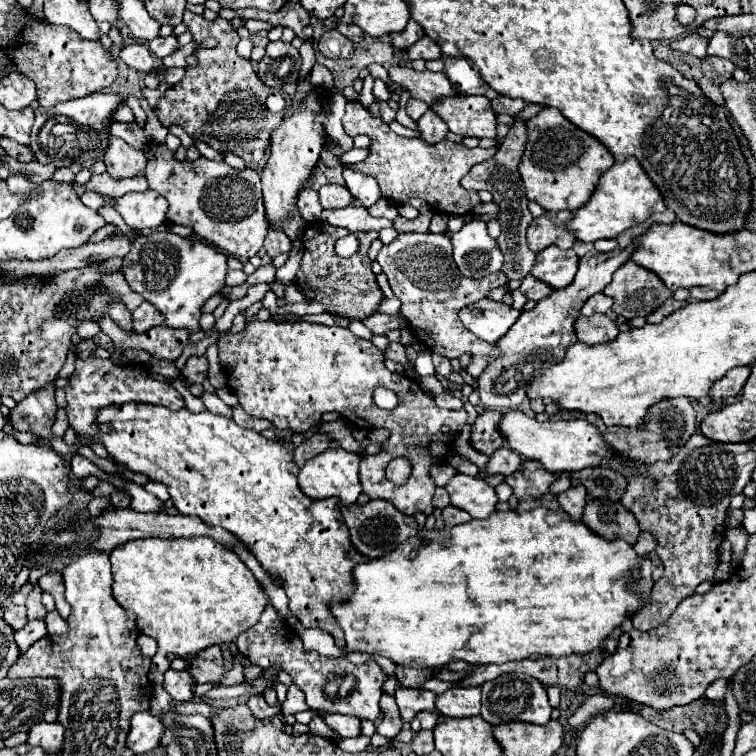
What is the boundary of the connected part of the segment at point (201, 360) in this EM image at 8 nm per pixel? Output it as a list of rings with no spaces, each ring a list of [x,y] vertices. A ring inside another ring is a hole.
[[[190,356],[182,374],[194,384],[202,384],[208,376],[208,358],[206,356]]]

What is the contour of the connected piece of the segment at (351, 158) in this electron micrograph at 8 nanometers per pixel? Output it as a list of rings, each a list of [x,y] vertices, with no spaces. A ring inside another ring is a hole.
[[[352,148],[352,150],[348,150],[346,154],[342,154],[339,158],[341,162],[362,162],[366,156],[368,156],[368,152],[370,152],[370,148]]]

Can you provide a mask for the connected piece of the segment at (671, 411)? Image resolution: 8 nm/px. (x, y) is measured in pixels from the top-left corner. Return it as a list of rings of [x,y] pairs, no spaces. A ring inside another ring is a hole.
[[[666,398],[656,402],[648,416],[646,422],[638,428],[626,428],[626,426],[604,426],[602,424],[602,432],[606,434],[610,446],[618,452],[622,452],[624,456],[630,458],[638,458],[644,464],[654,464],[658,460],[668,460],[672,458],[672,454],[676,454],[686,442],[688,438],[696,432],[696,410],[692,406],[690,398]]]

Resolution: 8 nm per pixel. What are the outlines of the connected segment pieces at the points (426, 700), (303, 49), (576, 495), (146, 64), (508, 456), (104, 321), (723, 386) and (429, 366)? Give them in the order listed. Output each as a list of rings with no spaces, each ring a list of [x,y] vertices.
[[[396,688],[396,704],[400,708],[400,718],[404,722],[412,722],[414,716],[422,710],[438,714],[438,722],[444,722],[444,716],[436,708],[436,694],[424,688]]]
[[[308,40],[303,42],[299,48],[300,56],[302,58],[302,65],[297,79],[297,83],[303,81],[309,75],[313,65],[316,63],[315,60],[315,50],[312,44],[312,41]]]
[[[570,486],[566,492],[558,494],[560,508],[566,514],[570,514],[570,518],[574,518],[574,520],[580,520],[580,514],[582,514],[582,510],[586,506],[586,500],[588,498],[586,498],[584,486]]]
[[[132,44],[132,46],[122,48],[120,60],[126,62],[130,68],[134,68],[138,72],[150,72],[156,66],[148,46],[144,46],[144,44]]]
[[[496,450],[492,454],[492,460],[488,462],[486,470],[480,470],[478,472],[478,478],[484,478],[484,474],[502,474],[502,476],[508,476],[512,474],[518,466],[520,466],[522,458],[518,454],[514,454],[512,450]]]
[[[102,314],[96,322],[102,328],[102,332],[106,332],[112,338],[116,354],[124,354],[124,350],[128,348],[142,348],[150,356],[168,362],[174,362],[182,354],[190,336],[186,330],[172,330],[168,326],[156,326],[144,334],[128,334],[120,326],[110,322],[108,314]]]
[[[740,366],[736,370],[730,370],[724,378],[720,378],[720,382],[714,382],[712,390],[710,390],[710,396],[716,398],[716,406],[712,406],[712,410],[720,408],[722,398],[738,396],[742,392],[748,376],[750,376],[750,366]]]
[[[424,348],[424,352],[418,354],[414,366],[416,366],[416,372],[420,376],[430,376],[436,372],[434,364],[432,364],[432,352],[428,348]]]

